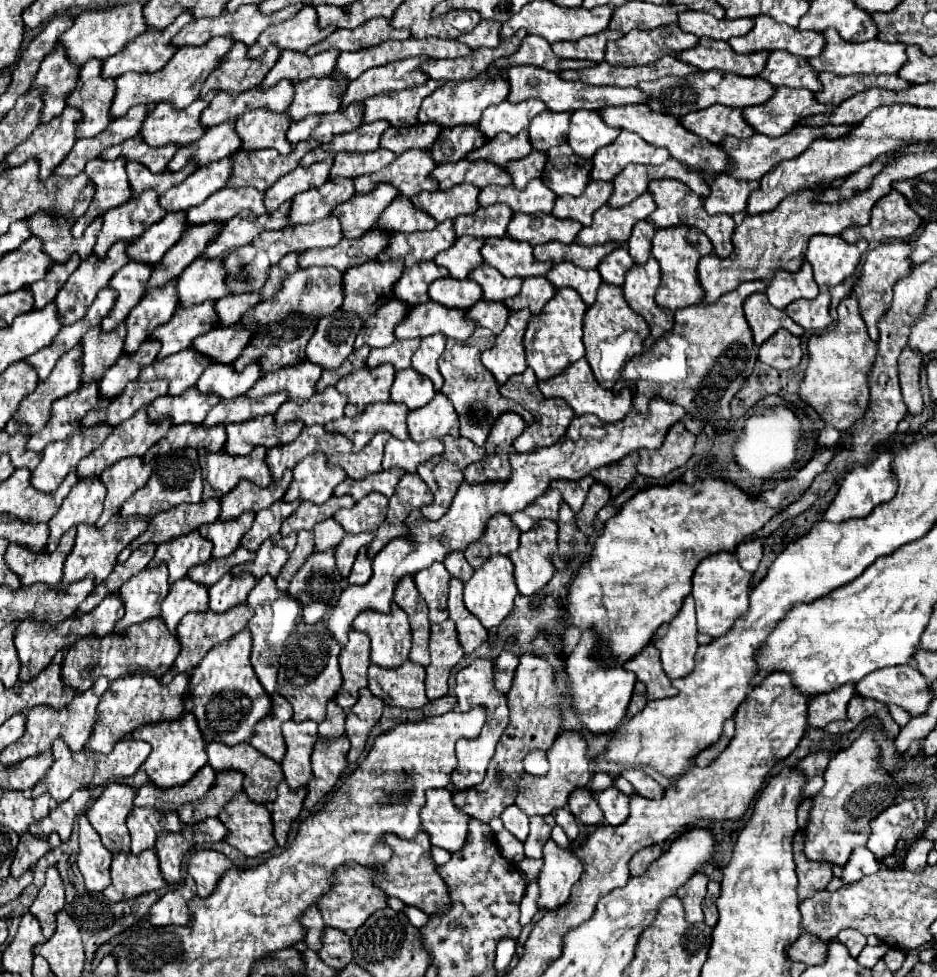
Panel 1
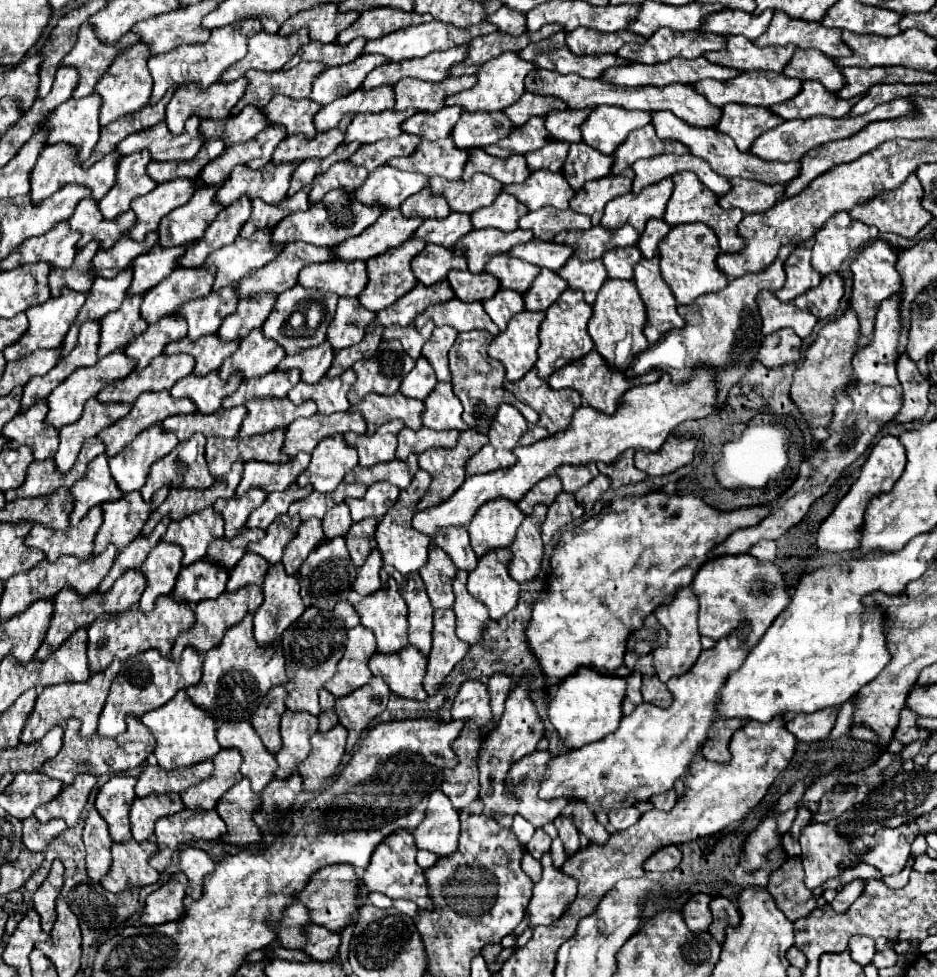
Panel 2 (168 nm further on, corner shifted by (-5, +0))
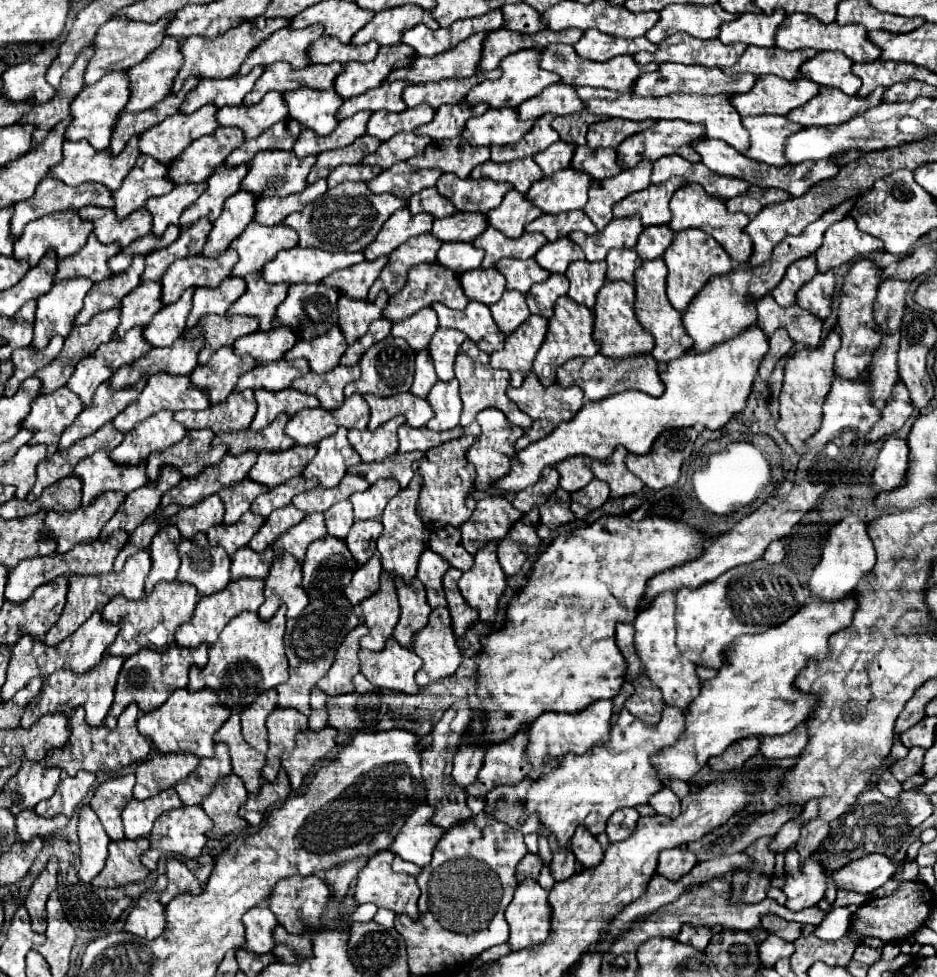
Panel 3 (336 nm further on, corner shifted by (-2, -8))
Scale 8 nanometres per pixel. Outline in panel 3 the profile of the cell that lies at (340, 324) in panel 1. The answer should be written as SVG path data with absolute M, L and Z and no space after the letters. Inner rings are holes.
M381 291L375 301L349 299L349 297L339 299L339 325L349 345L359 337L363 337L363 333L367 333L371 321L381 317L387 299L389 299L387 291Z

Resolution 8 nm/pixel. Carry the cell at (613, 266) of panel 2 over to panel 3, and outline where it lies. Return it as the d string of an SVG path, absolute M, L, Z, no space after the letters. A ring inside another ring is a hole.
M611 249L607 255L607 279L623 279L633 283L633 273L641 265L641 259L635 249Z

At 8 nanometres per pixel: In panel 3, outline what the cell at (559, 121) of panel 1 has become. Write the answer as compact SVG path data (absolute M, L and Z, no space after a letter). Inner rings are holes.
M579 111L579 113L571 113L571 115L563 115L553 119L553 127L559 133L559 137L563 141L571 141L575 145L585 145L585 135L587 135L587 127L591 123L599 121L599 117L595 117L593 113Z

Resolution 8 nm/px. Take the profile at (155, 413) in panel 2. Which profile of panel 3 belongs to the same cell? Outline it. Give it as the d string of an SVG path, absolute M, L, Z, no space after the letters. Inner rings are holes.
M157 373L155 377L149 377L145 389L141 391L139 399L133 401L127 409L123 409L115 419L115 427L121 429L123 433L131 431L135 427L135 423L143 421L143 417L149 417L151 413L157 413L161 409L171 409L171 411L183 411L183 409L207 409L209 399L207 393L203 389L197 389L191 385L191 377L179 377L179 375L169 375L169 373Z

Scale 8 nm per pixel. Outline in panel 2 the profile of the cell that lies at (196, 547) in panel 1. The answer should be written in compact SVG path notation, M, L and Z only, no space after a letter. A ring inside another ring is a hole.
M210 507L202 513L194 513L194 517L186 517L184 521L172 521L162 541L182 547L182 567L188 567L206 555L214 539L222 537L222 517L218 517L218 513L214 513L214 509Z

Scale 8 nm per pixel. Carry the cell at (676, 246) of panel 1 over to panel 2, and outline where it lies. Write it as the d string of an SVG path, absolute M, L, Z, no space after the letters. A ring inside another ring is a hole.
M686 223L672 227L670 233L660 241L660 269L662 269L662 279L666 285L672 289L676 301L682 303L692 303L702 295L716 293L718 289L722 291L726 287L726 277L718 273L718 267L714 265L716 257L722 253L718 247L718 239L714 231L704 225L704 223Z

